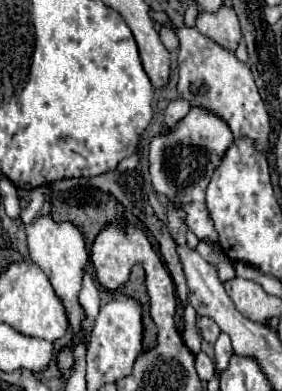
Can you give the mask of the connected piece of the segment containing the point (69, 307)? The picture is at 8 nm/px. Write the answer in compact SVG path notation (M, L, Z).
M40 215L36 217L30 225L26 225L26 235L28 235L28 249L32 261L48 275L56 295L62 299L66 311L68 311L68 321L70 329L78 333L80 321L82 321L82 307L78 305L78 291L82 285L82 273L88 261L88 249L84 243L82 231L74 227L74 223L58 223L50 219L50 215Z

